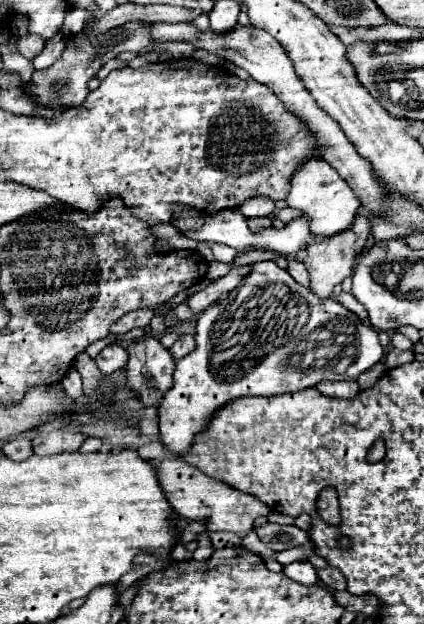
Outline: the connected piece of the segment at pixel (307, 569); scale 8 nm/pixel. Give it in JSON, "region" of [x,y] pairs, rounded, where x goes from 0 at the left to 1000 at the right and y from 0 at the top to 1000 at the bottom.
{"region":[[[719,896],[691,899],[691,902],[672,905],[672,909],[667,909],[667,918],[672,918],[682,928],[691,928],[691,931],[700,931],[700,934],[710,934],[710,938],[724,938],[724,941],[729,941],[729,938],[743,938],[743,934],[752,931],[743,909],[738,909],[729,899],[719,899]]]}

